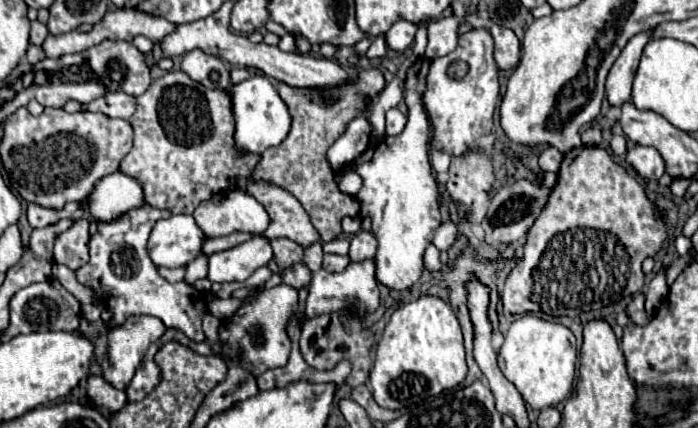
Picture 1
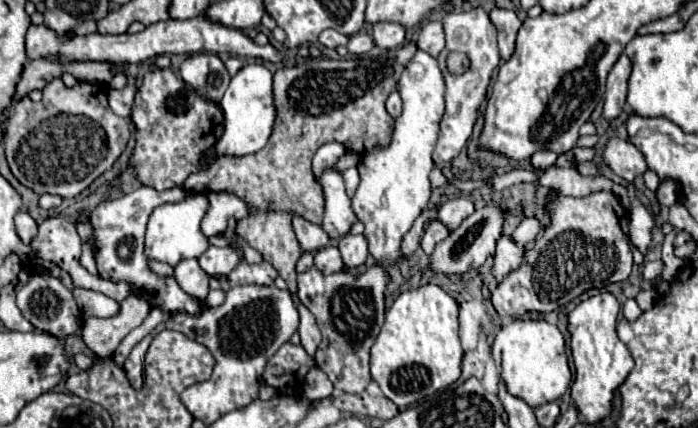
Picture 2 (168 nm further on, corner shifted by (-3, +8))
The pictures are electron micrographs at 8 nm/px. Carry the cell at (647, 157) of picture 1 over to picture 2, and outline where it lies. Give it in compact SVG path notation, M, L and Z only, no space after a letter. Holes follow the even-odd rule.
M617 137L607 141L603 149L603 161L613 173L617 173L627 183L633 183L635 177L647 171L645 159L641 159L641 151L637 151L633 143L617 139Z

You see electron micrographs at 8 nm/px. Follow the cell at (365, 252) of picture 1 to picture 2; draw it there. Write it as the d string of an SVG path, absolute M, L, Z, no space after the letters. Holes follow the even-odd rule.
M345 235L345 237L341 237L337 247L341 249L343 265L349 267L349 269L355 269L355 267L363 265L367 255L369 255L363 235Z

